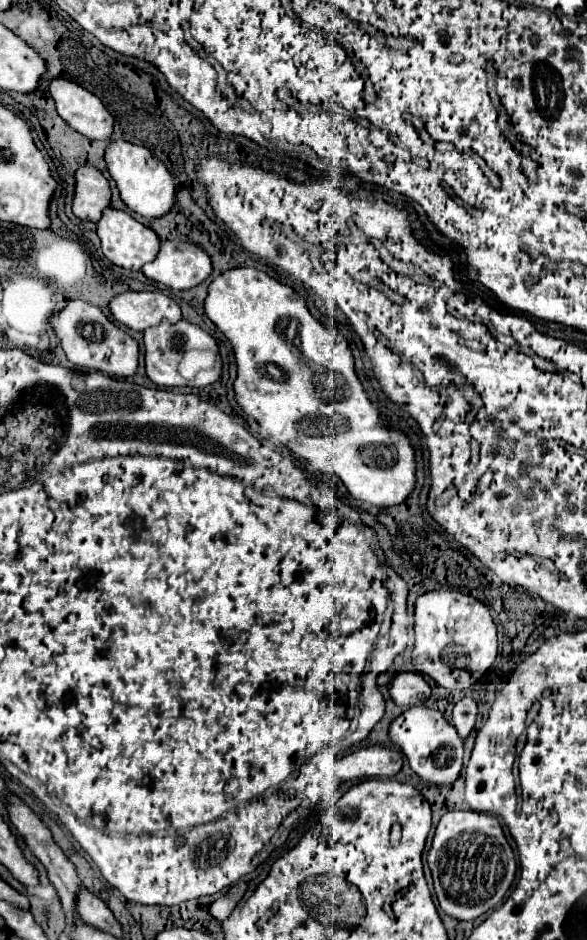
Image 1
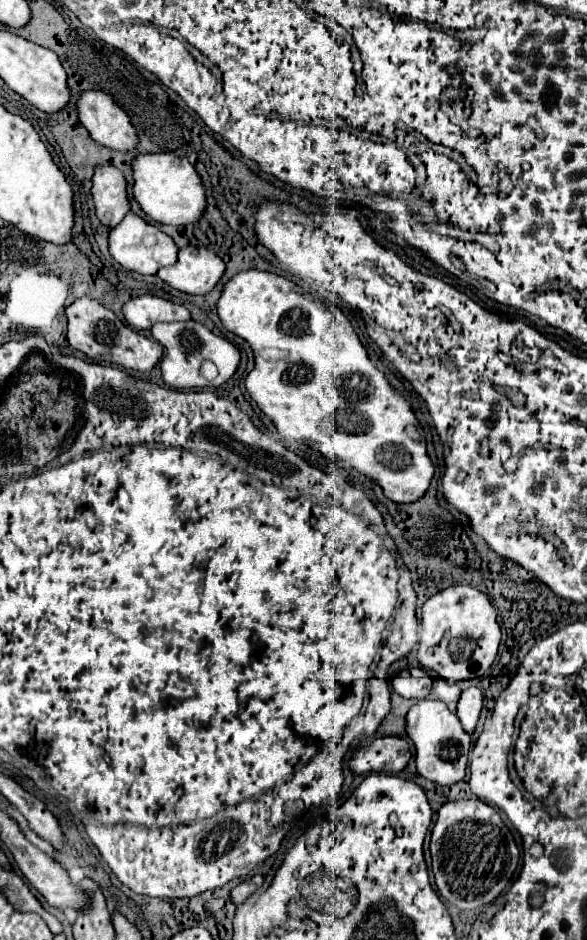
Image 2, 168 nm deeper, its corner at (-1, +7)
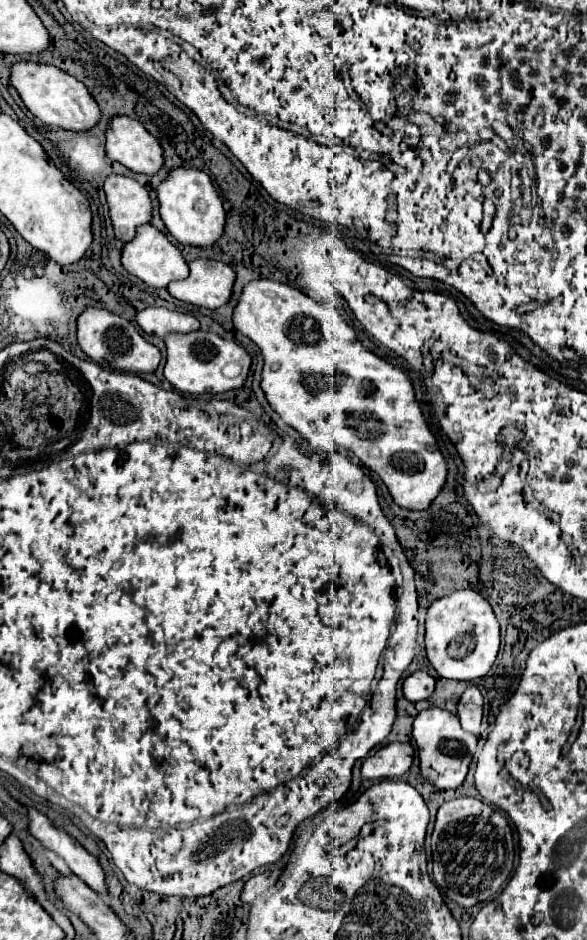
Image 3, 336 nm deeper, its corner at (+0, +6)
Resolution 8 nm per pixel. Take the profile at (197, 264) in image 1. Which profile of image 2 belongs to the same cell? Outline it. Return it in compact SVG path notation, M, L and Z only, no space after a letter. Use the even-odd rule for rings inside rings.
M186 246L178 250L176 264L160 268L158 276L186 294L210 292L224 274L224 262L208 248Z

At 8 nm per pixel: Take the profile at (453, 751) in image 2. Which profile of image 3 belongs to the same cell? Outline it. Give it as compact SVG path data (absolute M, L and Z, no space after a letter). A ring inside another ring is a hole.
M423 709L413 723L413 739L419 747L421 775L437 789L457 789L469 771L469 765L477 751L477 737L467 733L459 725L459 717L445 709Z

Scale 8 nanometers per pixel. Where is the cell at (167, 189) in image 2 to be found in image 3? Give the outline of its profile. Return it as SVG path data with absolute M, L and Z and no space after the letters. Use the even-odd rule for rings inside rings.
M179 167L169 175L167 183L161 183L157 187L157 195L161 203L161 209L159 209L161 219L167 225L169 233L181 245L203 247L203 249L217 245L225 229L225 209L207 173L197 171L197 169Z

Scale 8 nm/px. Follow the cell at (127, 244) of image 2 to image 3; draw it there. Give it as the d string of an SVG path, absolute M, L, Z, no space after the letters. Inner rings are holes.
M143 225L137 231L137 237L129 243L125 243L123 247L123 267L139 277L145 285L149 287L157 287L157 289L165 289L171 281L179 281L179 279L187 279L189 277L189 267L181 255L181 251L161 233L157 231L153 225Z

